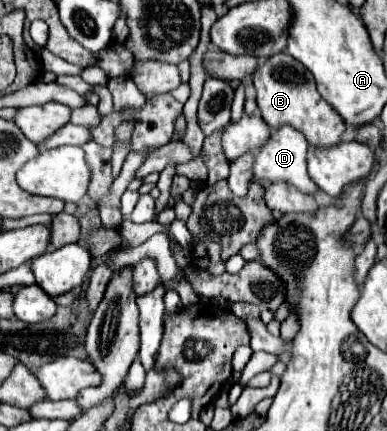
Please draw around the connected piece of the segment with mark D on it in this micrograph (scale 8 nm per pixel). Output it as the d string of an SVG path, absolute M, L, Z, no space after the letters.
M280 127L280 129L272 131L270 141L256 155L254 177L258 181L268 181L268 183L284 181L284 183L296 187L298 191L302 191L306 195L314 195L318 191L318 187L316 187L314 181L310 181L310 175L306 171L306 153L308 153L308 147L310 145L308 145L306 137L302 133L298 133L296 129L292 129L292 127Z

